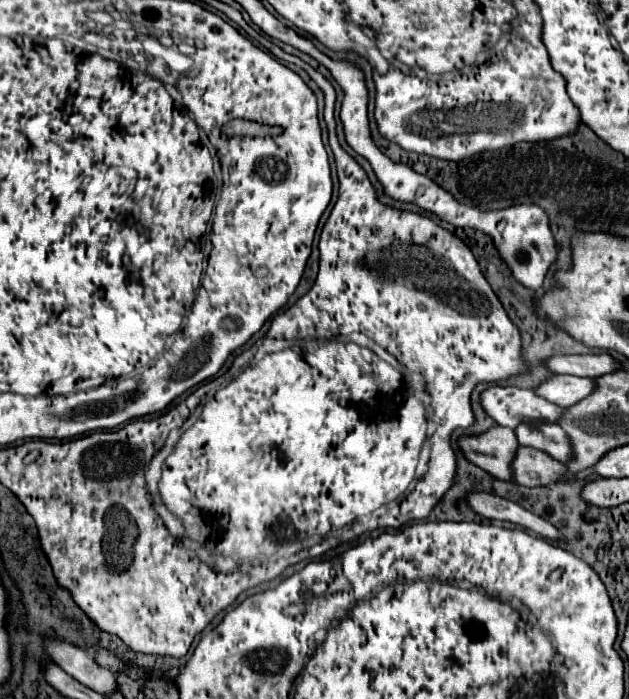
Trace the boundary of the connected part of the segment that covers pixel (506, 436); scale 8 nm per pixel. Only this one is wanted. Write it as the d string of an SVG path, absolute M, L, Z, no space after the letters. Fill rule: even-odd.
M492 427L476 437L460 437L464 455L502 481L514 481L512 461L520 447L516 433L508 427Z

